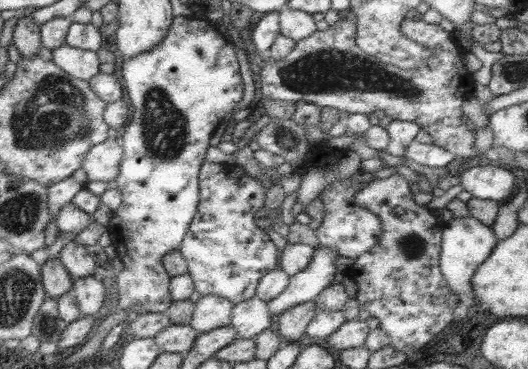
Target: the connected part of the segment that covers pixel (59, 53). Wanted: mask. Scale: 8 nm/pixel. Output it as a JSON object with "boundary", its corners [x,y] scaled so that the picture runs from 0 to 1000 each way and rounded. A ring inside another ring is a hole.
{"boundary":[[[117,119],[95,133],[98,165],[136,209],[167,220],[188,195],[188,165],[180,138],[148,133]]]}

